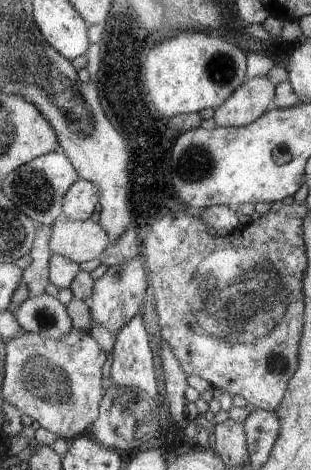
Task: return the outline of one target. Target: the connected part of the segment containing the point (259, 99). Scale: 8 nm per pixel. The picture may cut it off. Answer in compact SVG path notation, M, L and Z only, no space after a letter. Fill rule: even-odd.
M267 76L245 80L214 110L218 127L247 127L272 107L276 86Z

